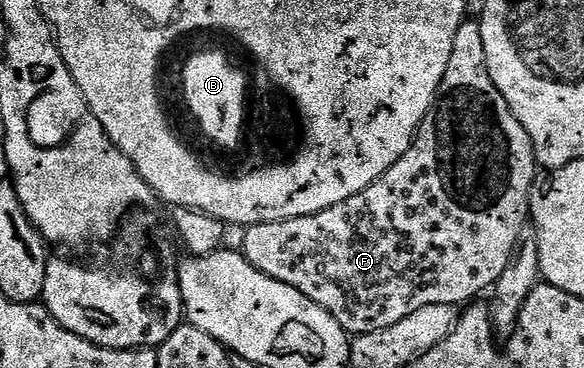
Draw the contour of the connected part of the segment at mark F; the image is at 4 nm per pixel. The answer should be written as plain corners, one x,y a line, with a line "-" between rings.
477,20
462,22
459,32
455,32
455,44
451,44
451,60
447,60
447,72
437,89
433,106
421,122
417,137
413,139
411,148
392,168
375,184
363,188
355,196
327,208
323,212
315,212
311,216
299,216
291,220
275,220
267,224
255,224
245,231
245,239
241,245
246,260
259,272
279,280
283,284
291,284
303,296
315,300
345,330
346,334
356,336
367,332
379,332
379,328
391,328
391,324
399,324
411,312
419,312
419,308
427,308
431,304
447,304
448,306
464,307
472,303
476,294
488,291
497,285
499,276
503,276
503,268
511,260
513,250
523,237
521,229
527,226
529,218
529,193
533,183
538,181
539,167
537,157
533,155
533,145
519,120
511,112
507,100
495,88
491,80
491,72
487,68
487,52
483,48
483,32
481,23

